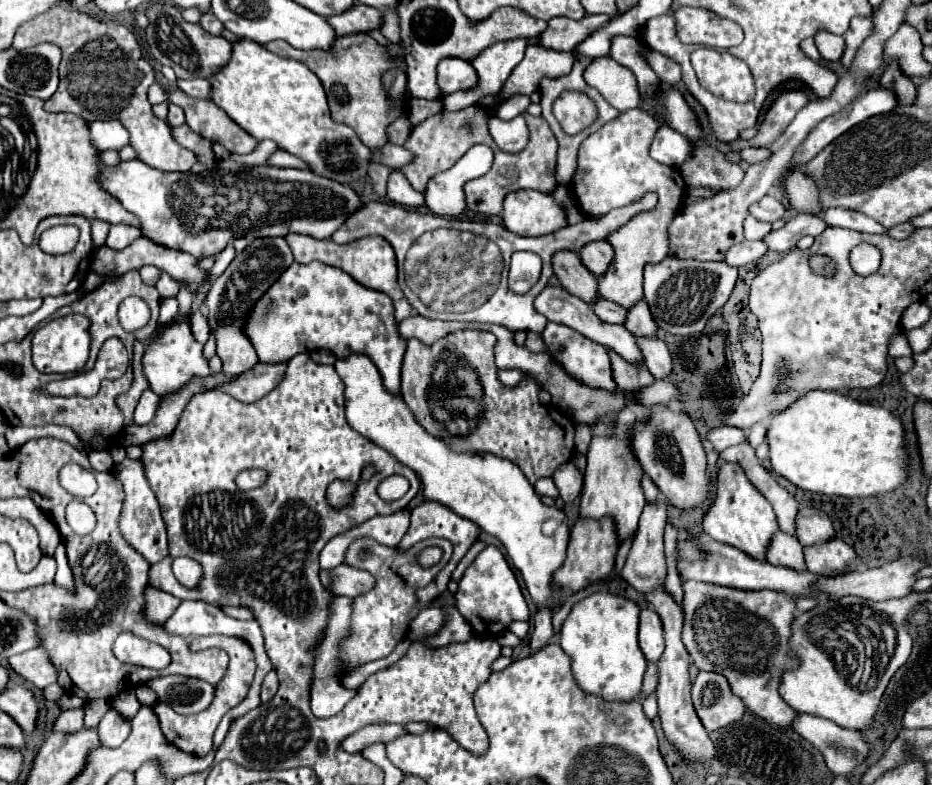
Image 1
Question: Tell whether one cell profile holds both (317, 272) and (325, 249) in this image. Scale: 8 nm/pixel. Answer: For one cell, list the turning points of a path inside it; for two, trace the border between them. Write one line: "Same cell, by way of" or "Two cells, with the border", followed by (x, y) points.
Two cells, with the border (295, 261), (300, 264), (318, 261), (328, 266), (341, 268), (346, 274), (352, 276), (356, 282), (370, 288)

